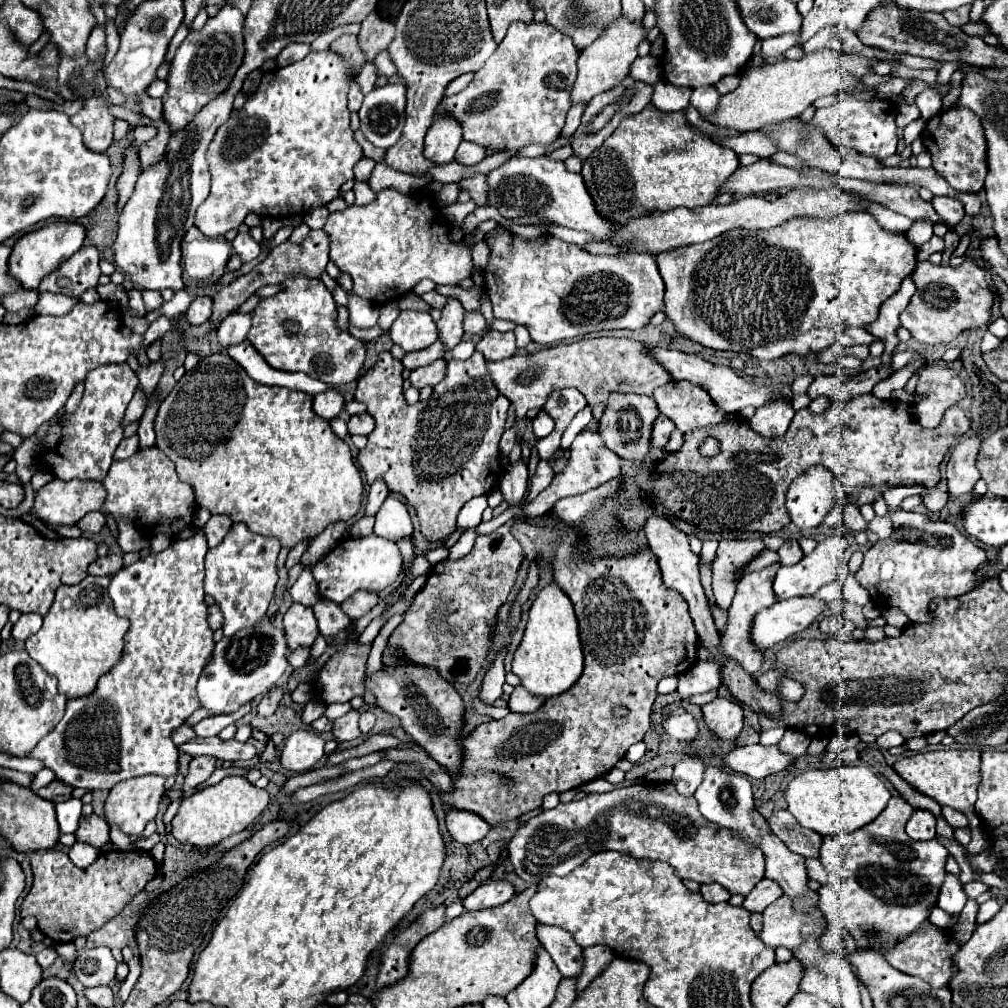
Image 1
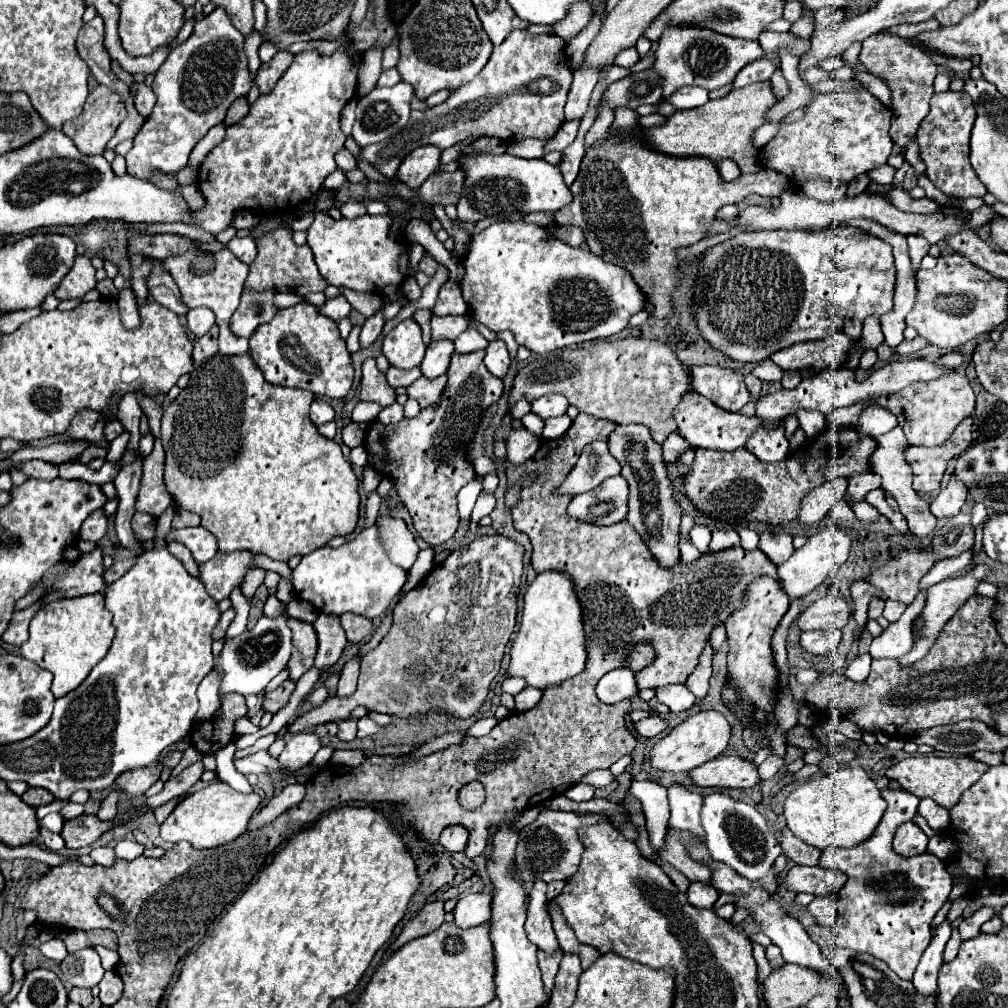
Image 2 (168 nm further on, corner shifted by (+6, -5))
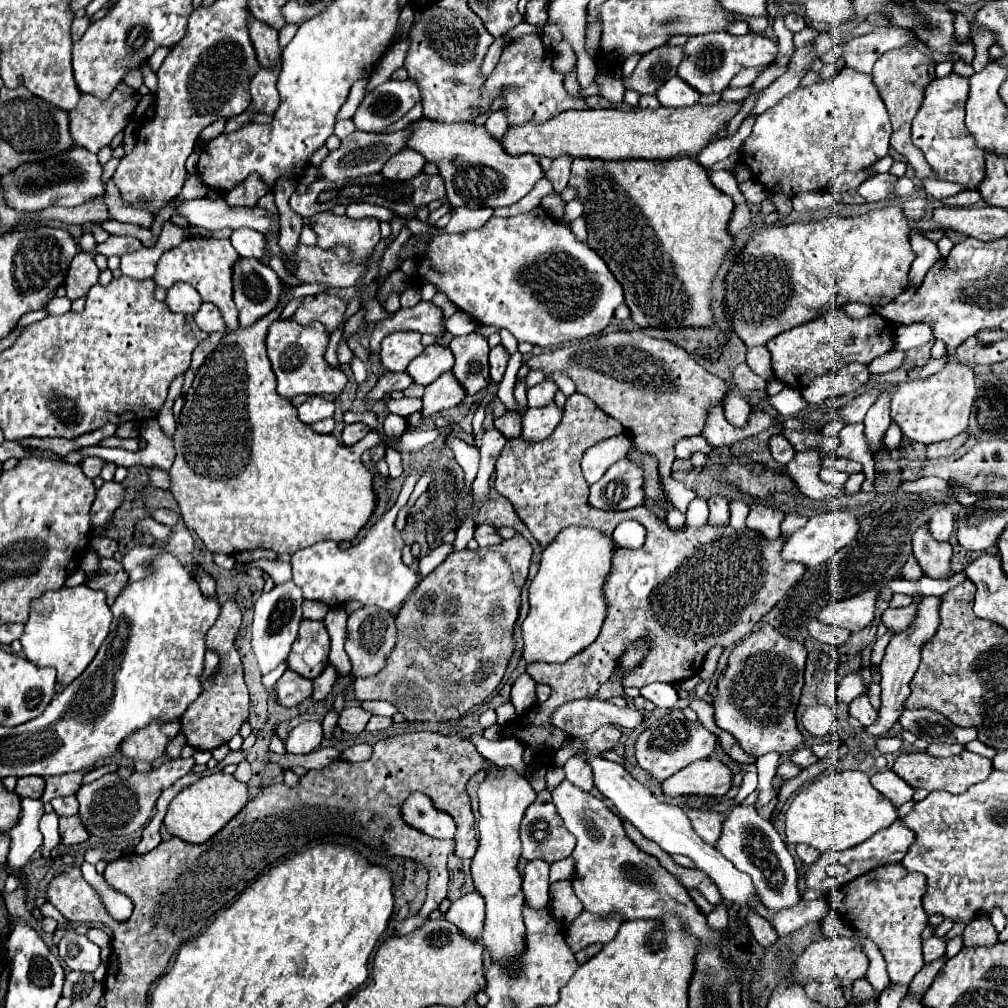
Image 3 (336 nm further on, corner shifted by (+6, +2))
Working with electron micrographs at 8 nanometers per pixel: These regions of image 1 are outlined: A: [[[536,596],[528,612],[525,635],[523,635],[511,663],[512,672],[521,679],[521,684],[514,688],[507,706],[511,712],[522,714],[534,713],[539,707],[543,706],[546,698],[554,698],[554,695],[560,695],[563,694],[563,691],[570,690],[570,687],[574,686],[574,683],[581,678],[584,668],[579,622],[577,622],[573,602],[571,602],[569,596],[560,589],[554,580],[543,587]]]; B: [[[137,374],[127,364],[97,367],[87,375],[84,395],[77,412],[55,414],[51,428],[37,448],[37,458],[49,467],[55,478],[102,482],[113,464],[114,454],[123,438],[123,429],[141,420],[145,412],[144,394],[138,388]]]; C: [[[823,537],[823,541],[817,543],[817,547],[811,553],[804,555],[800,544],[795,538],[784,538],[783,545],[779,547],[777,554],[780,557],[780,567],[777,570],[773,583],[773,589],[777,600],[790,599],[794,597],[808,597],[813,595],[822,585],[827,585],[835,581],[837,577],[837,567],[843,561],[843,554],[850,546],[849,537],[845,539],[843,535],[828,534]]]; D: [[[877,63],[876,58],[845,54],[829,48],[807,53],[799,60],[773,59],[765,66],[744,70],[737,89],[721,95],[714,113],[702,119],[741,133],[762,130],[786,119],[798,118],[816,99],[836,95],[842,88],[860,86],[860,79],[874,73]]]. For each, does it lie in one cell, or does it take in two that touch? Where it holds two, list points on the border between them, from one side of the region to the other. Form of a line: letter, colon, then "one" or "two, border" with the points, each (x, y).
A: two, border (520, 684), (531, 692), (546, 697)
B: two, border (138, 388), (122, 414), (120, 424), (123, 428)
C: two, border (804, 555), (793, 564), (780, 565)
D: one

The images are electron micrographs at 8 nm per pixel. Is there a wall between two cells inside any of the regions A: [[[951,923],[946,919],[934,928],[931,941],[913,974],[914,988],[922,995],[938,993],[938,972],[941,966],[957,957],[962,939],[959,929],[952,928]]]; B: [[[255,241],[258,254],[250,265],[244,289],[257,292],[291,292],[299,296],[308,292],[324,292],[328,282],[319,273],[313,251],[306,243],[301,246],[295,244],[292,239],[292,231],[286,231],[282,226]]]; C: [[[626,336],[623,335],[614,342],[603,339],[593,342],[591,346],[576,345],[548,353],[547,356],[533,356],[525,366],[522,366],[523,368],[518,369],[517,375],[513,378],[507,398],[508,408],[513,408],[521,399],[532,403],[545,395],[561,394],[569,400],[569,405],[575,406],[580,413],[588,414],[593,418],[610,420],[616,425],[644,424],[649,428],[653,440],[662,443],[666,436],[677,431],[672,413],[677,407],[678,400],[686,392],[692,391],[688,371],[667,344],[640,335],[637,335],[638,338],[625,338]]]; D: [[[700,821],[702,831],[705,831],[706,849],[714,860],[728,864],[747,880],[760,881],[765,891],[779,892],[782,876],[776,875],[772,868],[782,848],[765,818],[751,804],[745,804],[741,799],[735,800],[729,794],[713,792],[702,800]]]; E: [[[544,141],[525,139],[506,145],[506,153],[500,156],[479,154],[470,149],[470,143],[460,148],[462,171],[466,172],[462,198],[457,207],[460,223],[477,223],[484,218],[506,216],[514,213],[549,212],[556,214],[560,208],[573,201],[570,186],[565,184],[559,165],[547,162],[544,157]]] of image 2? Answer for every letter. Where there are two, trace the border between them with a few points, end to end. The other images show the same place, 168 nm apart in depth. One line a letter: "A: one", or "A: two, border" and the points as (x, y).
A: two, border (952, 928), (943, 948), (942, 959), (944, 961)
B: one
C: one
D: one
E: two, border (506, 153), (525, 158), (543, 157)

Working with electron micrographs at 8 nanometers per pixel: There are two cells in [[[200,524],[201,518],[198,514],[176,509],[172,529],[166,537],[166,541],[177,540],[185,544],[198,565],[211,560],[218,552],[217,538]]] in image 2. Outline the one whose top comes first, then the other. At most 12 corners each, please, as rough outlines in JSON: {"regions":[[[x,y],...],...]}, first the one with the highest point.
{"regions":[[[176,509],[172,520],[175,529],[200,526],[198,514]],[[203,526],[172,527],[166,541],[185,544],[198,565],[218,552],[217,538]]]}

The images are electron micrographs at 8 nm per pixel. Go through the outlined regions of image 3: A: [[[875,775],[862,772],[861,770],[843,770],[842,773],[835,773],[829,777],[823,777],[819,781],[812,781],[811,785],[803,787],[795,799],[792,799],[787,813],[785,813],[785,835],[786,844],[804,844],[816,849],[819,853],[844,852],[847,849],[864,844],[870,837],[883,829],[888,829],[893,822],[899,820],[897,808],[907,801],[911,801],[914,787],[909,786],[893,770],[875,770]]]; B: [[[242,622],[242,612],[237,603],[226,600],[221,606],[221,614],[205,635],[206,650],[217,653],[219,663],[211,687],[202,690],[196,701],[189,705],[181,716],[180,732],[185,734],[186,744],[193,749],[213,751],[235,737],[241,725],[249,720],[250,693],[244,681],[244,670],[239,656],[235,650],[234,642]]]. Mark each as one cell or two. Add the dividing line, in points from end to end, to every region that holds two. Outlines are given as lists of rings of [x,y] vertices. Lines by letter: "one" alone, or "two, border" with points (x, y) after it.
A: two, border (870, 775), (869, 782), (884, 794), (896, 808)
B: one

